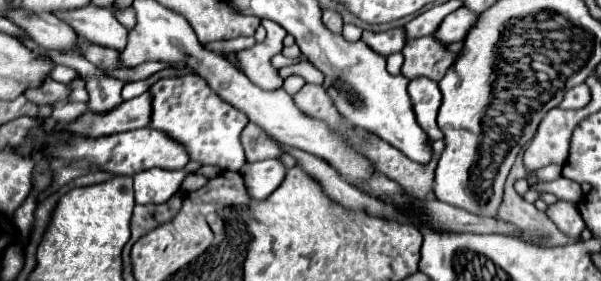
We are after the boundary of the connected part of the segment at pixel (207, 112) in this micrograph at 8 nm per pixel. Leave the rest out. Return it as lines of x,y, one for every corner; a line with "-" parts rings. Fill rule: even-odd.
186,73
182,77
160,79
150,87
152,93
152,121
150,127
164,131
180,143
190,161
202,165
218,165
222,171
240,171
246,163
244,149
240,145
240,133
248,123
248,117
234,109
230,103
224,103
206,81
198,75

